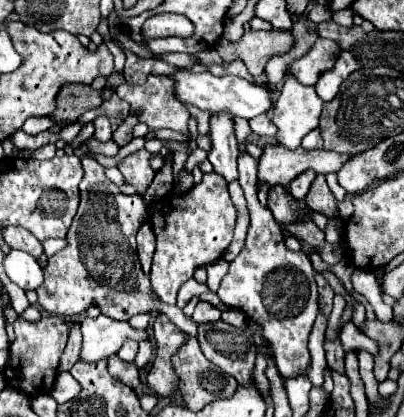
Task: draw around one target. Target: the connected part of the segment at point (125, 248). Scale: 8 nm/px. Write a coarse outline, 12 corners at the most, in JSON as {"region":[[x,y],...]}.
{"region":[[82,157],[80,207],[68,245],[48,259],[38,305],[72,317],[90,305],[112,319],[160,311],[136,255],[146,221]]}

